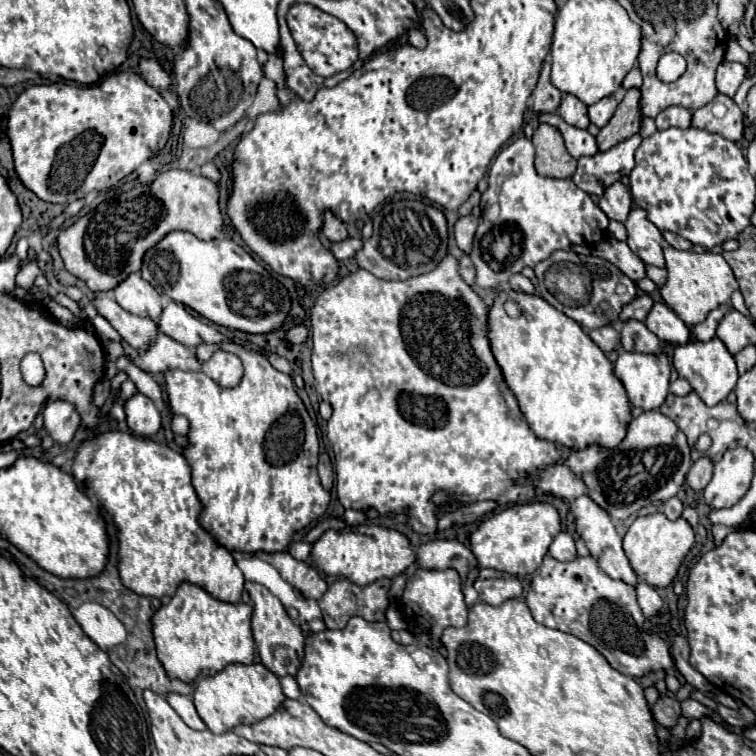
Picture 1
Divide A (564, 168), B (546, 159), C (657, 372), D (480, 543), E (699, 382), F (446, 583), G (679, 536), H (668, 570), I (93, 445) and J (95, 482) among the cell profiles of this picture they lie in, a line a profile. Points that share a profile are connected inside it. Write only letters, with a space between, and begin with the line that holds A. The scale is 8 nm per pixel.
A B
C
D
E
F
G H
I J

